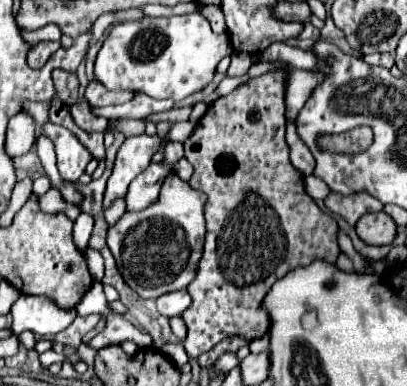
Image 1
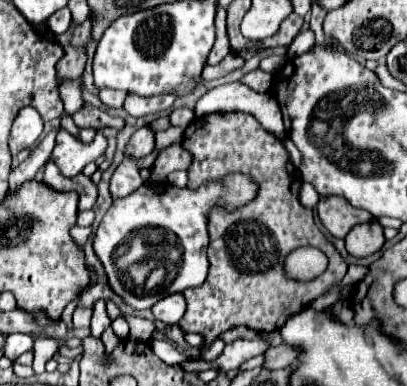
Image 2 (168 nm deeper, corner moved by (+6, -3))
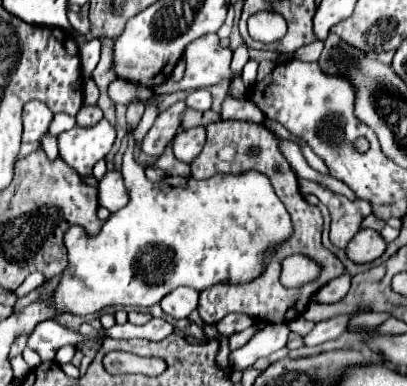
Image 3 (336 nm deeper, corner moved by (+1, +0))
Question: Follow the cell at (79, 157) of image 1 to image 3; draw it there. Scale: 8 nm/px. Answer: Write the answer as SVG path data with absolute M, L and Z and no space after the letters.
M106 119L94 127L74 127L58 137L60 157L80 175L90 175L94 163L110 153L114 139L116 131Z

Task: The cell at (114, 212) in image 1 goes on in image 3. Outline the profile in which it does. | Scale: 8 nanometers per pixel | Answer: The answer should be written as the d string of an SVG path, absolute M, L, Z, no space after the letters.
M149 105L145 108L142 119L140 120L140 123L138 123L138 127L134 129L136 147L140 147L140 145L142 145L142 139L144 139L144 135L147 134L158 115L159 111L153 105Z

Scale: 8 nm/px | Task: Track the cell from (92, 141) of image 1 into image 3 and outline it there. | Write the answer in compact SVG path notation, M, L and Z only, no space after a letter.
M82 105L80 107L80 111L78 111L78 115L76 115L76 123L80 125L80 127L94 127L98 121L102 119L102 111L100 111L100 107L86 107L86 105Z

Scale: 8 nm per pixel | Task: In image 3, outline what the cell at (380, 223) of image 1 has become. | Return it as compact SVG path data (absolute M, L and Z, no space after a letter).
M360 229L346 247L346 255L354 263L370 263L378 259L386 249L384 237L374 229Z

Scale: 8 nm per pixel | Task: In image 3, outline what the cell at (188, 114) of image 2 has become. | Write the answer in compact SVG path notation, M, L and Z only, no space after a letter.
M206 89L192 91L186 97L186 107L196 109L196 111L206 111L206 109L210 109L210 105L212 105L212 97L210 97L210 93Z

